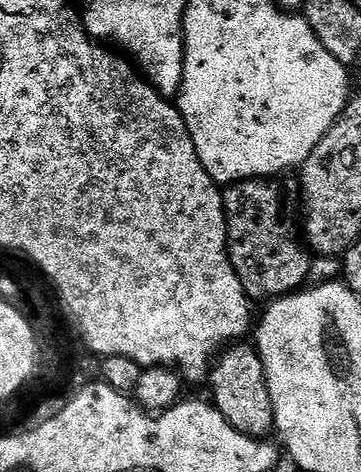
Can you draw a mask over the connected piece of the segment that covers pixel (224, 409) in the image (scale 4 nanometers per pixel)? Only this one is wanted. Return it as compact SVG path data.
M232 344L216 358L207 379L208 384L211 383L211 399L213 405L238 432L255 438L266 438L272 434L275 426L272 397L258 350L252 344L245 344Z

